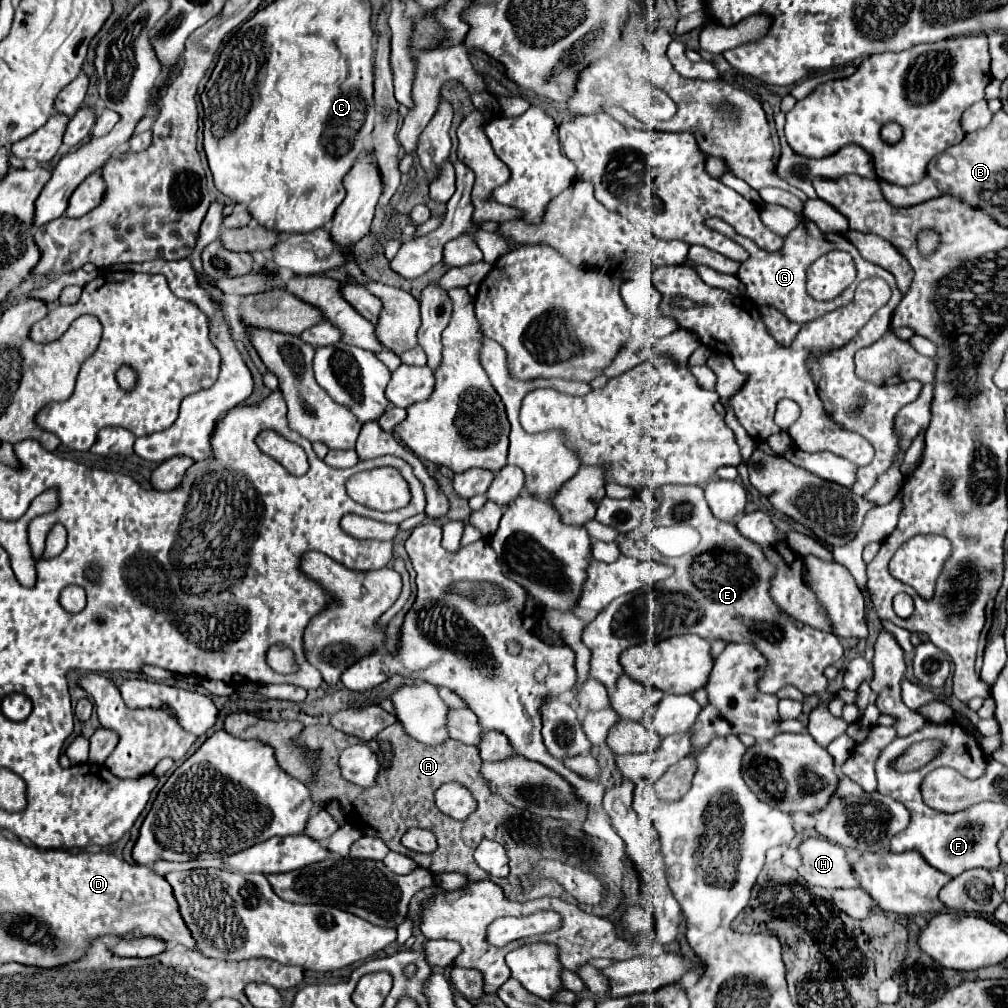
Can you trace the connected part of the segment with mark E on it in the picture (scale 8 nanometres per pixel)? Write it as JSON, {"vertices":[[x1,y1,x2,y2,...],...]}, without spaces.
{"vertices":[[661,486,655,490,655,498,657,508,649,524,671,526,675,522,685,522,701,534,699,546,679,558,665,558,655,548,647,546,643,530,617,536,615,542,625,556,653,558,673,566,675,572,659,582,659,586,669,592,679,592,685,598,655,598,655,586,647,586,613,600,581,634,583,644,591,650,589,676,613,690,623,672,619,654,625,648,639,642,653,644,675,634,697,634,705,640,759,644,759,650,767,658,767,666,765,676,757,680,757,688,765,694,775,694,781,686,793,684,803,694,817,694,821,700,829,700,831,692,827,692,829,682,823,670,843,656,839,638,831,632,811,628,775,606,767,592,773,566,767,564,757,544,737,532,735,524,721,524,711,514,701,486]]}

